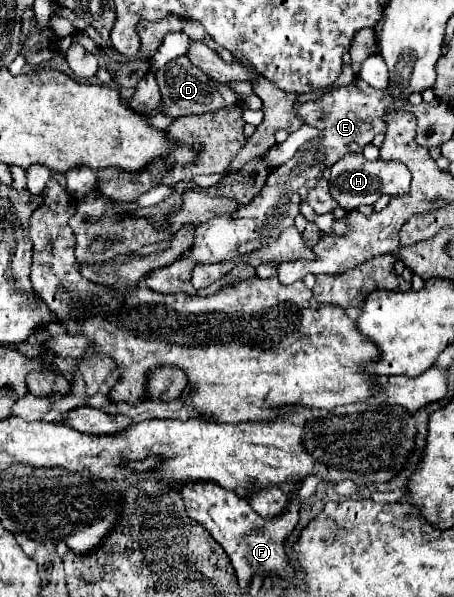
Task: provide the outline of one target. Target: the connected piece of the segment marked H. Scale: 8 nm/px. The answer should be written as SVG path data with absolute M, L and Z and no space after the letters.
M347 154L331 166L329 192L341 208L355 210L357 206L363 206L363 204L375 204L381 194L395 196L395 194L407 192L409 182L411 182L411 172L407 170L407 166L403 166L399 162L395 162L395 164L383 162L383 160L369 162L363 158L363 154Z

